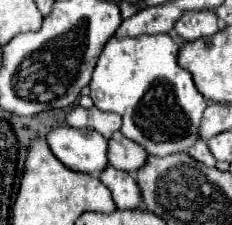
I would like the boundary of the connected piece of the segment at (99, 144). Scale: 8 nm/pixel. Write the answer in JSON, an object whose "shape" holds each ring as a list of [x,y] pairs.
{"shape":[[[56,127],[48,133],[48,147],[76,173],[98,177],[108,167],[108,141],[90,129]]]}

